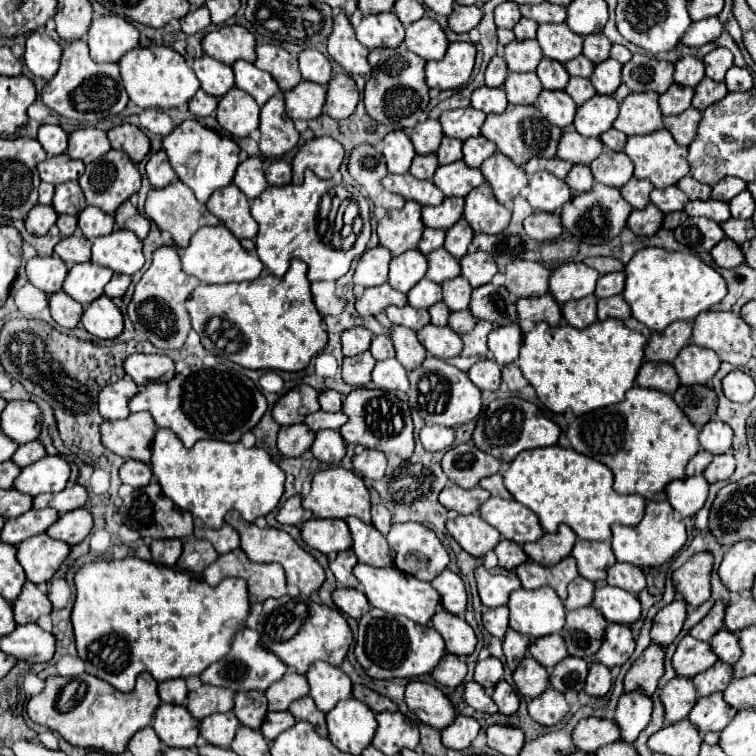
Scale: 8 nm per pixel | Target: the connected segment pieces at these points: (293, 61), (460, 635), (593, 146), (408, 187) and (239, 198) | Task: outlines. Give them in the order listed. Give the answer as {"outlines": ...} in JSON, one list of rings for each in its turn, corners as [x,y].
{"outlines":[[[[263,43],[263,45],[257,45],[255,53],[257,53],[255,67],[271,73],[273,79],[279,83],[281,91],[289,91],[293,89],[293,85],[301,81],[297,57],[285,51],[283,47]]],[[[439,609],[433,615],[433,627],[441,633],[441,637],[445,641],[445,649],[449,653],[459,655],[459,657],[467,657],[473,653],[473,649],[477,645],[477,637],[465,619]]],[[[565,131],[559,141],[557,157],[571,163],[589,165],[593,159],[599,157],[601,151],[603,141],[599,137],[581,137],[577,131]]],[[[405,173],[405,175],[387,175],[381,185],[397,195],[401,195],[403,199],[411,199],[417,201],[419,205],[439,205],[445,195],[435,187],[433,181],[421,181],[415,179],[413,175]]],[[[231,183],[217,189],[209,197],[207,209],[219,217],[237,239],[253,239],[257,235],[257,221],[251,217],[249,199],[237,189],[237,185]]]]}

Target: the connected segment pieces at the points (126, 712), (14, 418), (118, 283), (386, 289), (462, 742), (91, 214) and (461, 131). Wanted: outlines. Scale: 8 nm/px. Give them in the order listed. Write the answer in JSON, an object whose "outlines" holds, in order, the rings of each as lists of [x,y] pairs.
{"outlines":[[[[87,673],[79,677],[49,677],[45,683],[45,689],[27,703],[27,715],[31,721],[57,731],[75,747],[111,755],[123,753],[129,739],[143,727],[151,725],[153,713],[161,703],[157,695],[157,681],[149,673],[141,673],[141,677],[137,677],[137,685],[131,693],[121,693],[107,681]]],[[[11,401],[1,413],[1,433],[17,445],[35,441],[41,431],[39,407],[31,401]]],[[[113,275],[111,281],[105,285],[105,295],[111,299],[121,299],[131,283],[129,275]]],[[[383,283],[381,287],[371,287],[371,289],[365,289],[363,297],[355,301],[355,309],[359,315],[367,317],[367,315],[377,315],[381,313],[387,305],[405,305],[407,303],[407,297],[405,293],[401,291],[395,291],[389,283]]],[[[457,715],[455,721],[443,731],[443,745],[449,749],[465,749],[479,733],[479,723],[473,717]]],[[[85,207],[77,219],[79,219],[79,231],[91,241],[101,235],[109,235],[115,229],[115,219],[97,207]]],[[[465,107],[465,109],[445,111],[439,121],[441,121],[443,133],[447,137],[465,141],[469,137],[477,137],[479,135],[479,129],[481,129],[485,117],[487,117],[485,113],[481,113],[481,111],[473,109],[473,107]]]]}

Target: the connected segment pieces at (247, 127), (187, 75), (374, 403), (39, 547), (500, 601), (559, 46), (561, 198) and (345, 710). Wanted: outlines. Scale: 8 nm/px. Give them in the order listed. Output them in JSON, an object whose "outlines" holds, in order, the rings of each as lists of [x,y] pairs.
{"outlines":[[[[233,87],[219,101],[217,121],[233,137],[247,137],[259,127],[259,105],[251,95]]],[[[135,47],[121,57],[119,67],[121,67],[121,79],[129,99],[141,109],[179,107],[181,103],[187,103],[189,99],[193,99],[193,95],[199,89],[199,81],[193,69],[185,63],[185,59],[177,51],[169,47]]],[[[365,387],[353,389],[343,399],[343,413],[349,417],[349,421],[341,427],[341,435],[347,443],[363,445],[367,449],[377,449],[383,453],[395,453],[401,459],[409,459],[413,455],[415,441],[413,441],[411,409],[395,395],[379,389],[365,389]]],[[[37,535],[25,539],[17,547],[17,561],[23,567],[27,579],[35,585],[51,581],[63,559],[69,555],[69,545],[51,539],[49,535]]],[[[481,565],[475,569],[475,579],[477,579],[479,599],[485,607],[507,605],[511,591],[521,587],[515,571],[505,571],[499,567],[497,569],[485,569]]],[[[565,23],[539,25],[537,41],[543,49],[543,55],[549,59],[555,59],[555,61],[567,63],[569,59],[579,57],[583,51],[583,37],[573,33]]],[[[539,171],[529,179],[527,201],[537,211],[559,211],[567,201],[573,199],[571,189],[565,181],[557,179],[549,171]]],[[[355,697],[339,701],[327,713],[327,729],[331,743],[351,755],[359,755],[371,745],[377,729],[375,713]]]]}

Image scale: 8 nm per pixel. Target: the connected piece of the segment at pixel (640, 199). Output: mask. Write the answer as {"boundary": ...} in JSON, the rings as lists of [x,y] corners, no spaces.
{"boundary":[[[633,177],[627,185],[621,187],[621,195],[627,203],[631,203],[635,209],[645,209],[649,203],[649,193],[653,191],[653,185],[649,179],[637,179]]]}

